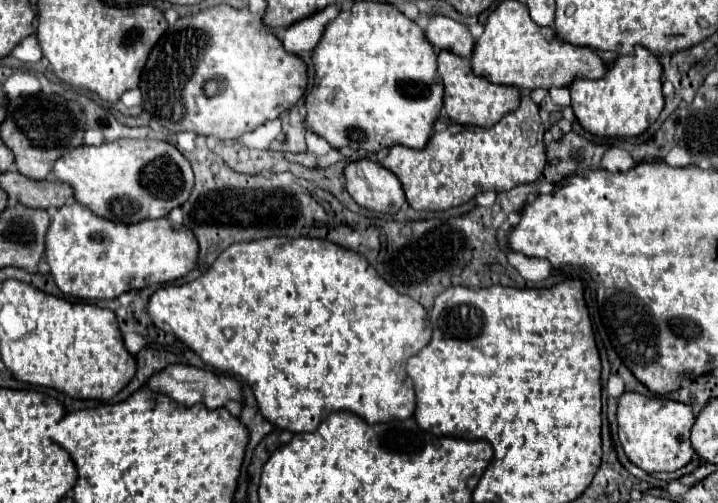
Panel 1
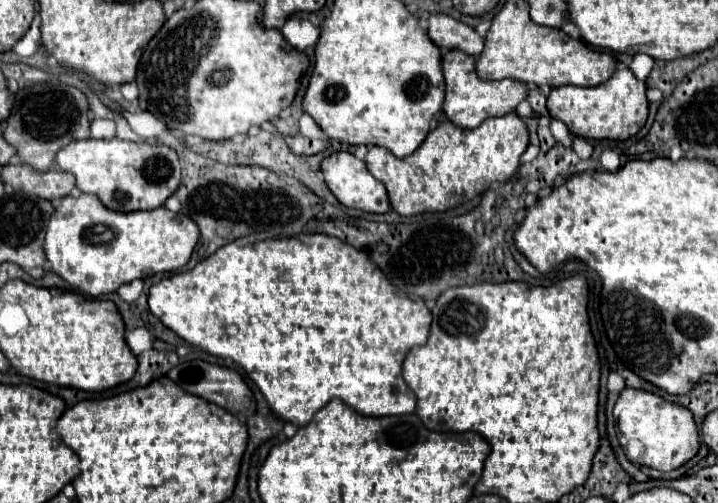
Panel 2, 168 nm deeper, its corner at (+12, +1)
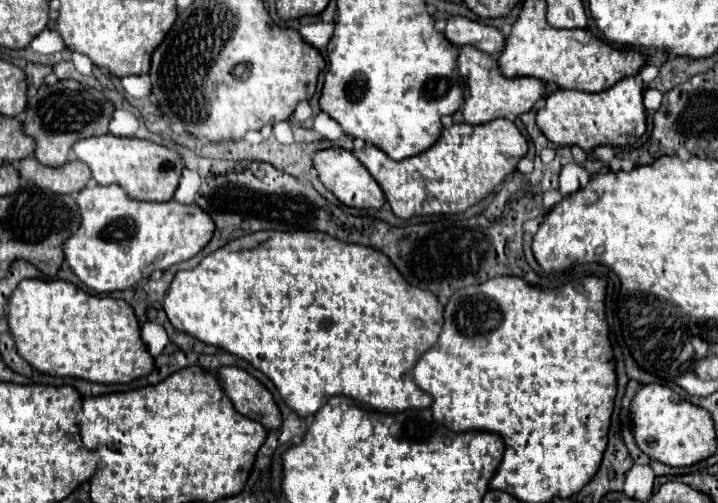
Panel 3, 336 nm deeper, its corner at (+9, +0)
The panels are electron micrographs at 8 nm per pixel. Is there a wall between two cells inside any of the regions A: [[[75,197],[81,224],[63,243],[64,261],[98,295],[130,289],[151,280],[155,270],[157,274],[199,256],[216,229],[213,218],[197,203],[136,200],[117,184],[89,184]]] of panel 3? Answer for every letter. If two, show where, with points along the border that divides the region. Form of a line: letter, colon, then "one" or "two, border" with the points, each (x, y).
A: one

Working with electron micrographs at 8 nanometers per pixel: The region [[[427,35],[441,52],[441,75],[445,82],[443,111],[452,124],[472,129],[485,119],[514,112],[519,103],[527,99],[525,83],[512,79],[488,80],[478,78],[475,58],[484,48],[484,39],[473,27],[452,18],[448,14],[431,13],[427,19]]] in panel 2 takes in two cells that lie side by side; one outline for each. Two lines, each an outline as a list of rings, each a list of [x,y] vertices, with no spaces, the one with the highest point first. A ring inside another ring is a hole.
[[[431,13],[427,19],[427,35],[432,44],[443,50],[457,50],[477,57],[484,48],[484,39],[473,27],[448,14]]]
[[[457,50],[441,52],[441,75],[445,82],[443,111],[452,124],[472,129],[481,125],[485,119],[514,112],[519,103],[527,99],[525,83],[512,79],[488,80],[478,78],[474,56]]]

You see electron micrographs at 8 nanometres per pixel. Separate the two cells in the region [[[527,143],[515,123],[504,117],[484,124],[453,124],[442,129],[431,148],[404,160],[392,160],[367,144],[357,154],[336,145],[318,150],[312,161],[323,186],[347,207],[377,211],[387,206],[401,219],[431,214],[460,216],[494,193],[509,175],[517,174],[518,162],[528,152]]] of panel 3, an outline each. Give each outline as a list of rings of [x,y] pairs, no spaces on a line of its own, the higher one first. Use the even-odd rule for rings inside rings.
[[[495,118],[484,124],[453,124],[442,129],[437,142],[425,152],[410,156],[404,160],[392,160],[376,146],[367,144],[357,152],[356,158],[365,166],[368,173],[376,180],[383,190],[387,207],[395,216],[410,219],[414,216],[429,216],[433,214],[448,214],[460,216],[470,207],[494,193],[500,185],[506,182],[509,175],[517,174],[517,165],[527,154],[528,141],[519,131],[514,122],[504,118]]]
[[[335,145],[326,150],[315,152],[312,161],[313,166],[315,166],[314,170],[317,170],[316,173],[319,174],[318,177],[323,186],[330,190],[347,207],[377,211],[387,206],[383,190],[380,190],[379,184],[351,151]]]

